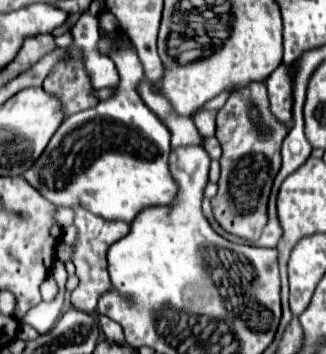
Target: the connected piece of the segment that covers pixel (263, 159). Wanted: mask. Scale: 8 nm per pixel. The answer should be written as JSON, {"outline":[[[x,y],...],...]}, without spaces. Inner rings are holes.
{"outline":[[[249,83],[247,87],[241,87],[233,91],[223,105],[223,109],[217,113],[217,135],[219,143],[223,147],[221,155],[221,179],[219,179],[219,191],[211,199],[213,215],[219,221],[219,225],[237,237],[243,237],[247,241],[255,241],[261,235],[261,229],[267,221],[267,199],[273,185],[273,179],[281,167],[281,141],[287,135],[285,125],[277,125],[273,117],[269,117],[267,109],[267,89],[265,83]],[[255,107],[259,111],[261,123],[271,129],[269,133],[259,133],[255,121],[249,117],[249,109]],[[223,183],[227,185],[227,191],[231,193],[233,201],[229,197],[223,197]]]}

